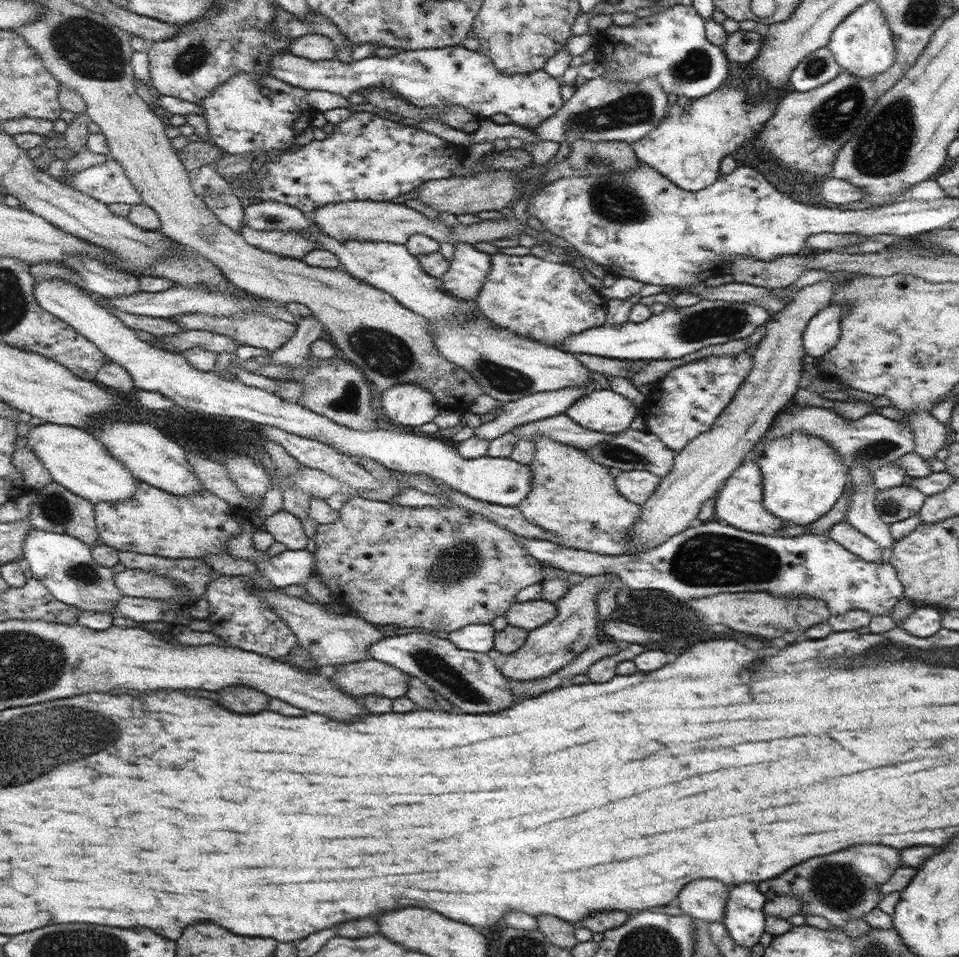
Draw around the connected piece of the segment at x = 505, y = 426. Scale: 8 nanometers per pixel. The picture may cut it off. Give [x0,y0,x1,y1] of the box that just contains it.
[473,382,599,442]

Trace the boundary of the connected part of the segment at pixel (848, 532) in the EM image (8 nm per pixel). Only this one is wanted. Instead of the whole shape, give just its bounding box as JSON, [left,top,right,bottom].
[827,522,883,562]

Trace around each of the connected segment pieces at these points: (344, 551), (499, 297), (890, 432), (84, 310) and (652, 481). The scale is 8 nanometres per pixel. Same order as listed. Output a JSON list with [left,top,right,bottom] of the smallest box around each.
[[313,498,543,634],[475,252,607,348],[765,406,915,472],[35,280,531,506],[615,470,661,506]]

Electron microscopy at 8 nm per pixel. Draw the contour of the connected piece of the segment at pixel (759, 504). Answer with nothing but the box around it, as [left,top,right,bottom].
[715,462,785,536]

